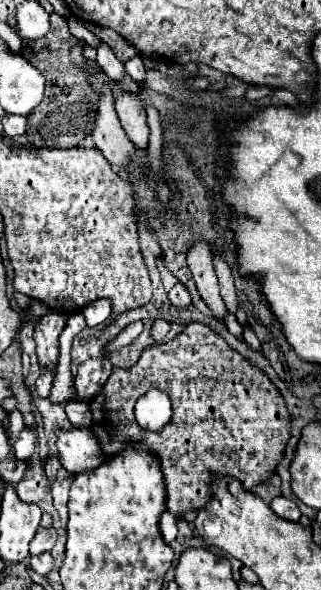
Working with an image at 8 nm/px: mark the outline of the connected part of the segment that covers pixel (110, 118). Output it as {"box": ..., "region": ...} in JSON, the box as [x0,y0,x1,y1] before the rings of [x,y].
{"box":[88,73,134,167],"region":[[[98,73],[98,75],[90,75],[88,83],[92,83],[96,91],[100,91],[100,101],[96,103],[96,119],[92,129],[94,147],[106,157],[110,165],[122,167],[128,163],[128,157],[134,151],[134,145],[126,139],[124,129],[120,127],[118,115],[114,111],[110,79],[104,73]]]}

